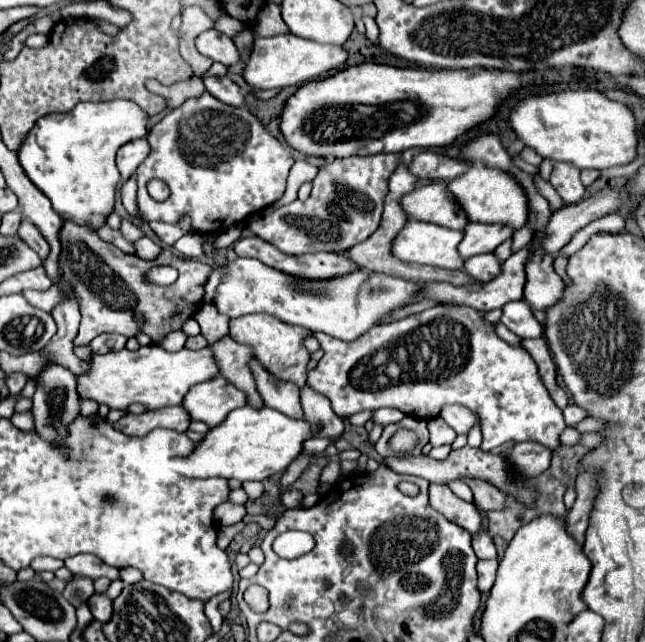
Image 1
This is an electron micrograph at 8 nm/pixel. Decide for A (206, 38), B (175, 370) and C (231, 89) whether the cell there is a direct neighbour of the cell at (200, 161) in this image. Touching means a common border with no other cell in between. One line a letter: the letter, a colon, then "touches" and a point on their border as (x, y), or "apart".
A: apart
B: apart
C: touches (223, 101)

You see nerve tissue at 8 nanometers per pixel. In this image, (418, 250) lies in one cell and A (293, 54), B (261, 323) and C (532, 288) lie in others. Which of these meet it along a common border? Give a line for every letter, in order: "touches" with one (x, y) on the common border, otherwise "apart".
A: apart
B: apart
C: apart

